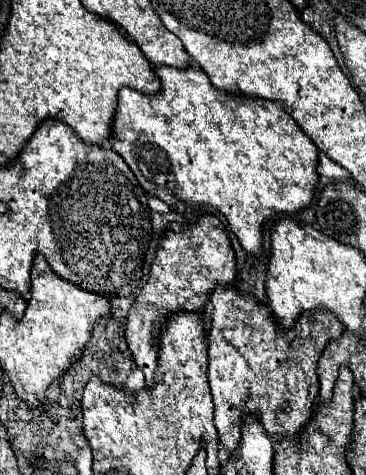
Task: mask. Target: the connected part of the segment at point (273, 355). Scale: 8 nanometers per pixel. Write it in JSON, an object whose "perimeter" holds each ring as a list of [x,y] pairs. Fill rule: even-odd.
{"perimeter":[[[216,288],[210,296],[212,302],[212,330],[210,330],[210,368],[208,380],[214,396],[214,424],[218,430],[220,444],[226,448],[230,458],[240,456],[240,430],[246,416],[256,416],[264,426],[266,434],[272,436],[274,442],[290,440],[304,430],[308,420],[312,418],[312,404],[318,396],[318,360],[330,340],[338,340],[342,336],[342,324],[326,310],[304,312],[290,332],[278,330],[272,312],[268,306],[258,304],[252,296],[240,294],[236,288]]]}

